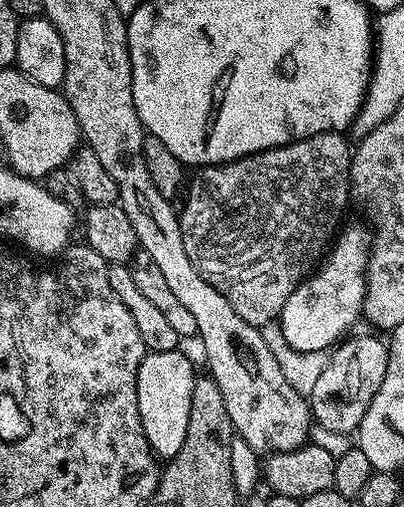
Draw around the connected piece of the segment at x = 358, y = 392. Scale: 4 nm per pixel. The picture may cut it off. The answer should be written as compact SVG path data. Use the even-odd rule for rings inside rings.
M348 336L327 357L327 365L309 395L314 424L348 435L354 434L361 419L365 419L365 411L369 411L369 403L373 403L373 395L377 395L377 387L381 387L381 379L385 379L387 366L387 345L384 342L375 337L355 336Z

